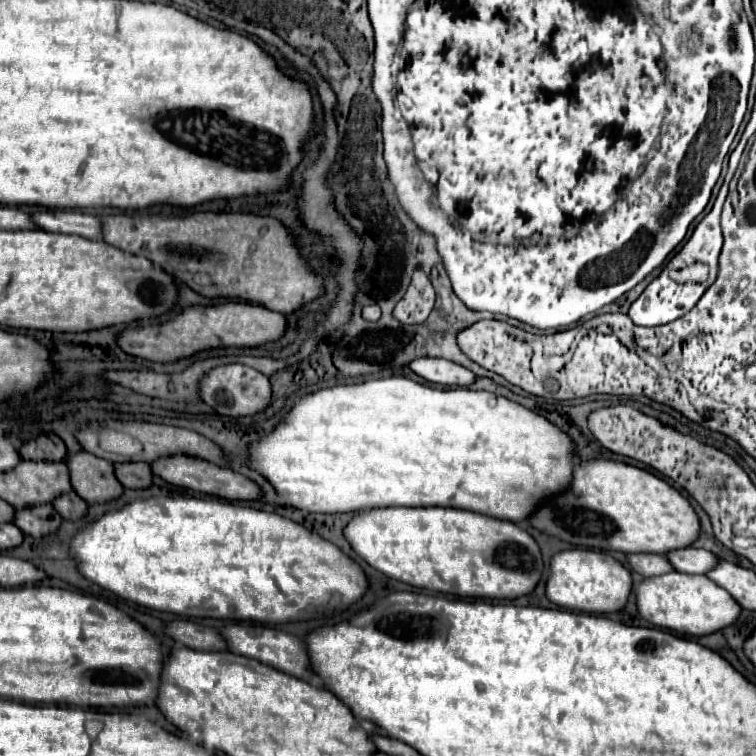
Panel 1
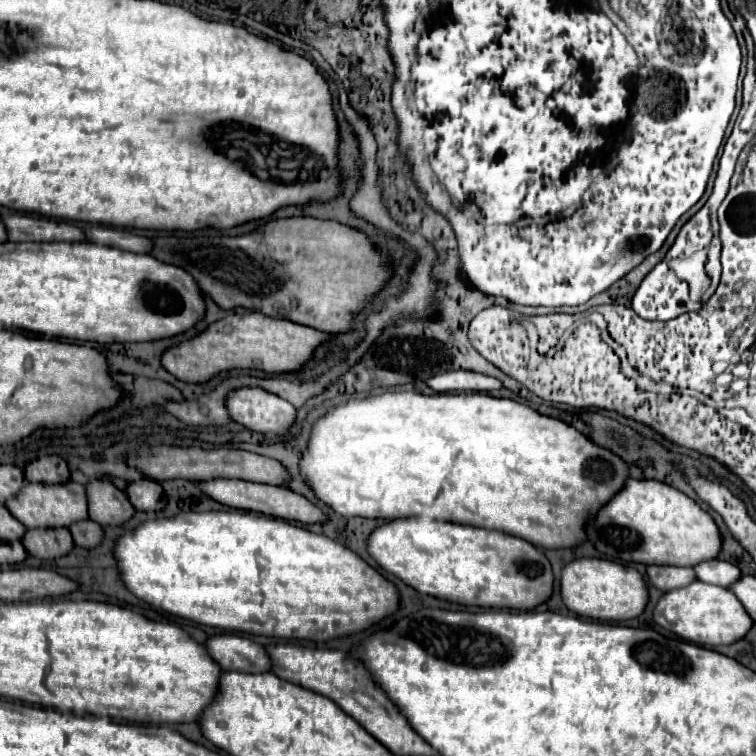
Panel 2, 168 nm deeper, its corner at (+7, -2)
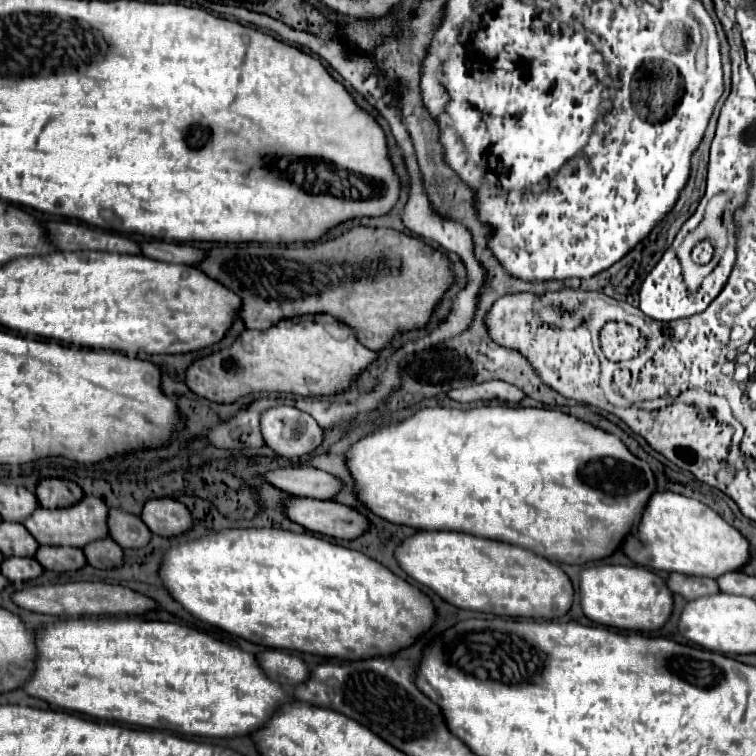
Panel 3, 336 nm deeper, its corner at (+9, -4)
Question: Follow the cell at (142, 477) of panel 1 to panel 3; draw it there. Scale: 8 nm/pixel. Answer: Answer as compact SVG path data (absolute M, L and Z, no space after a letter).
M170 497L148 499L142 507L140 519L148 525L152 533L158 533L162 537L178 535L192 525L188 509Z

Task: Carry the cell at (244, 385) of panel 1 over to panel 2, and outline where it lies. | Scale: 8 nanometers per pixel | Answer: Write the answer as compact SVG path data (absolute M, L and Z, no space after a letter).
M244 387L228 397L232 419L258 433L286 435L296 423L296 407L258 387Z

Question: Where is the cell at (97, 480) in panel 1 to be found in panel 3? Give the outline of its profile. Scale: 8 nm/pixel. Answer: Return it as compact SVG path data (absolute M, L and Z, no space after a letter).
M110 507L108 511L108 535L124 549L144 547L150 539L150 529L140 521L138 515L126 513L120 507Z

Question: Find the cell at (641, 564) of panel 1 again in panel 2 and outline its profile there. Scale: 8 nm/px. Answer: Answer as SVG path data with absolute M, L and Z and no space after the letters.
M650 565L648 577L652 585L660 591L670 591L670 589L680 589L686 587L688 583L696 581L696 571L688 567L670 567L670 565Z

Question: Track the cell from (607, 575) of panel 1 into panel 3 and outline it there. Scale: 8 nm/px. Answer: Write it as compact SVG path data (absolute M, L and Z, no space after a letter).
M596 565L580 573L580 605L584 615L600 625L628 629L628 631L654 631L660 629L672 611L672 593L662 577L644 567L624 565Z

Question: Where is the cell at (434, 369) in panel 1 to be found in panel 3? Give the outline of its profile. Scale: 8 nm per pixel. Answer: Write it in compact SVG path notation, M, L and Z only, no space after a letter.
M484 381L484 383L476 383L470 387L460 387L460 389L450 389L448 397L454 401L462 401L462 403L472 403L472 401L490 401L490 399L500 399L500 401L510 401L510 403L518 403L524 393L504 381Z

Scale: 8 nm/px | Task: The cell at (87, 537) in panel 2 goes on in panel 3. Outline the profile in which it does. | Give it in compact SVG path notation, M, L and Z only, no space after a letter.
M110 537L92 541L84 547L86 561L96 569L112 569L122 563L122 549Z

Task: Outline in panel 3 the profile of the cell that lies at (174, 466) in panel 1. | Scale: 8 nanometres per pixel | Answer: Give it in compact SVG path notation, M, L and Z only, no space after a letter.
M288 497L282 513L308 531L336 539L356 539L368 529L368 519L336 501Z

